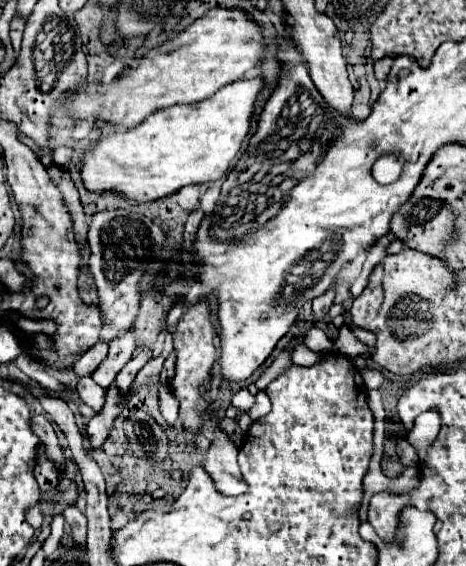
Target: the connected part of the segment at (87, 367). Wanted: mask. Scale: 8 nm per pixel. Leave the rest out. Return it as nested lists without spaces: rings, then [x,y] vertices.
[[[97,342],[87,352],[85,352],[77,363],[74,365],[74,370],[77,375],[92,374],[95,369],[101,364],[108,354],[108,345]]]

